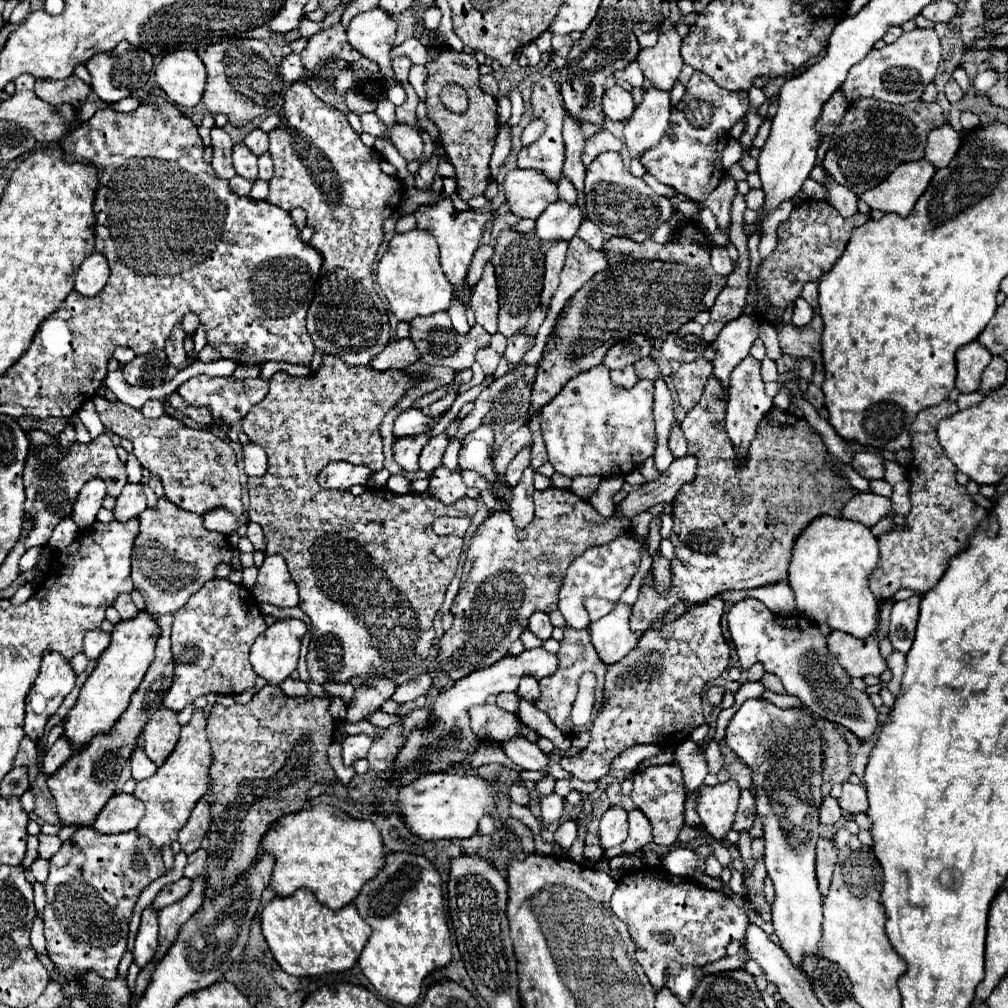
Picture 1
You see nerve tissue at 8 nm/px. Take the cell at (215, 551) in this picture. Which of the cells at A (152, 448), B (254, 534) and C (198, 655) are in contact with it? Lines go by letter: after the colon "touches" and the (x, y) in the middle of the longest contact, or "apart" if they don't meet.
A: touches (182, 508)
B: apart
C: touches (191, 595)

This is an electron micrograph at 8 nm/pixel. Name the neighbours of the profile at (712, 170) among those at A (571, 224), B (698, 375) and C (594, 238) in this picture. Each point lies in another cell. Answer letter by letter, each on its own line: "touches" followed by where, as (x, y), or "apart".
A: apart
B: apart
C: apart

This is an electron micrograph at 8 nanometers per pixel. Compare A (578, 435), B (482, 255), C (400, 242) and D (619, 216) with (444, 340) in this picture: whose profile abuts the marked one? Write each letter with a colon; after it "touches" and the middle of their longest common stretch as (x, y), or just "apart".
A: apart
B: apart
C: touches (427, 315)
D: apart

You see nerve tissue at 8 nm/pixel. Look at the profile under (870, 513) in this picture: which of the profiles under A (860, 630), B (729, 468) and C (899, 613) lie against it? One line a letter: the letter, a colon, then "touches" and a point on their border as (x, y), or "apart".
A: touches (855, 521)
B: touches (846, 503)
C: apart

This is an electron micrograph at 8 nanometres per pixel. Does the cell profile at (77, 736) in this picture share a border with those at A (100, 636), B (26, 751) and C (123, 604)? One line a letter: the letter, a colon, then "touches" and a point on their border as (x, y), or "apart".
A: touches (107, 647)
B: apart
C: touches (131, 619)

